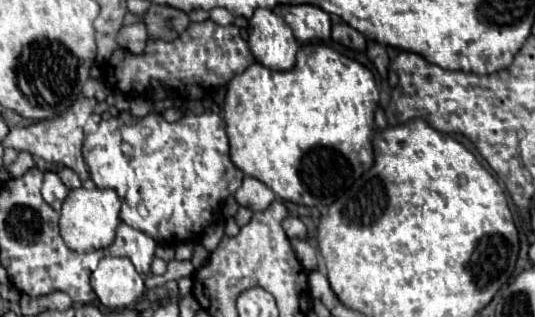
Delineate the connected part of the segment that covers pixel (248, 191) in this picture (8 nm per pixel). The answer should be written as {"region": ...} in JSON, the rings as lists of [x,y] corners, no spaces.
{"region":[[[244,177],[244,183],[234,197],[242,207],[248,207],[252,211],[266,211],[274,201],[274,193],[254,177]]]}

